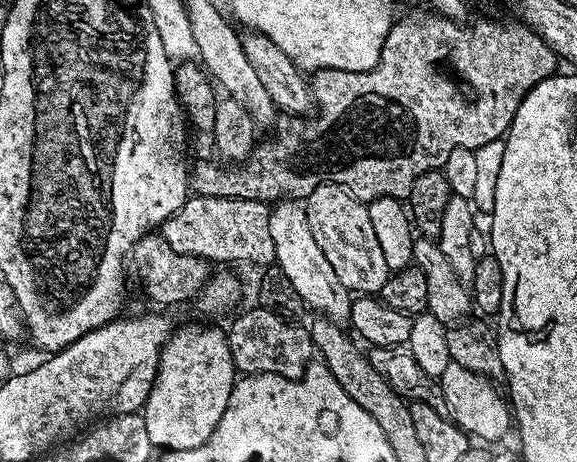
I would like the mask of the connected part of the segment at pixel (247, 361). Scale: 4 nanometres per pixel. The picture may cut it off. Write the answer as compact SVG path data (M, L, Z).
M255 306L253 310L236 316L234 324L228 327L235 368L242 375L279 375L285 379L301 379L316 355L309 330L262 307Z

